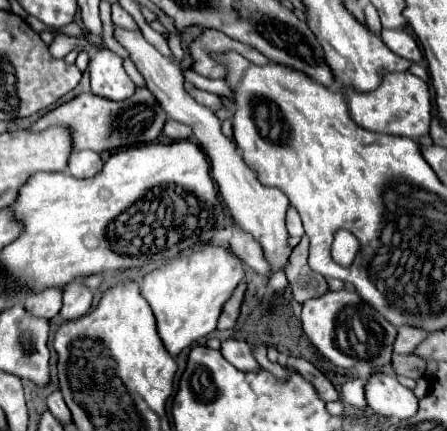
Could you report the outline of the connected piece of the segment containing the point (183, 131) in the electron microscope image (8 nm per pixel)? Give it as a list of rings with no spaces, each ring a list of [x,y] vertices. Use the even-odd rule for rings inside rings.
[[[167,119],[167,121],[165,121],[163,133],[165,133],[167,137],[175,139],[175,141],[179,141],[179,139],[189,139],[189,137],[191,137],[191,129],[189,129],[189,125],[179,123],[179,121],[175,121],[175,119]]]

